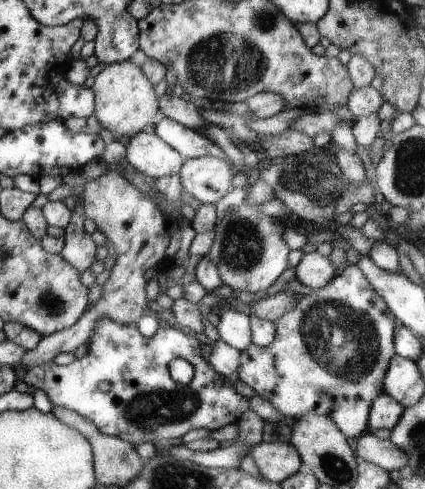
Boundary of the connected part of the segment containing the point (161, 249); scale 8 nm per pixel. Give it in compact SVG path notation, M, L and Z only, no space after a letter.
M107 170L100 178L87 181L83 190L81 201L84 205L85 215L90 220L94 220L97 230L105 234L111 253L114 253L116 257L116 263L110 269L109 278L104 282L99 301L89 311L86 311L76 324L68 329L43 336L36 348L26 351L25 357L21 360L21 365L26 368L42 365L46 361L52 361L56 354L60 352L74 352L81 344L90 342L94 332L97 330L97 324L104 317L108 317L120 324L138 322L140 316L142 316L142 310L146 308L146 276L144 276L144 272L148 268L154 268L156 260L160 262L164 258L164 252L166 252L166 248L170 244L170 238L166 234L166 220L162 218L162 214L156 210L154 202L150 200L152 194L139 192L134 186L124 180L121 172Z

